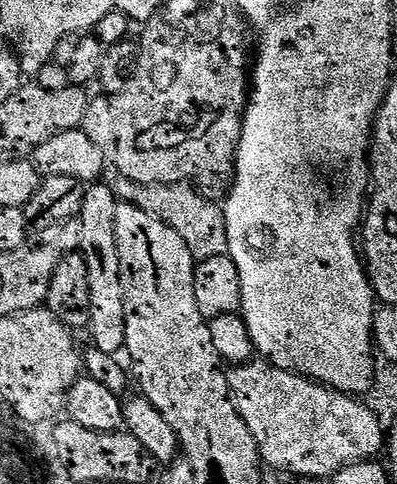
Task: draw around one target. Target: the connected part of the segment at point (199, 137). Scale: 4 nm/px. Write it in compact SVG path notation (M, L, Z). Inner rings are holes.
M205 39L198 47L198 51L191 53L188 49L183 61L176 69L176 75L173 83L164 83L162 75L163 69L158 67L157 63L152 61L144 69L144 78L133 76L126 88L114 95L100 95L97 101L89 100L88 109L85 111L85 117L82 124L84 134L102 151L105 162L115 172L126 175L126 179L131 181L140 181L144 185L179 185L187 183L194 185L203 197L213 199L223 199L228 196L228 190L232 188L232 182L236 175L236 148L240 142L240 132L244 122L244 111L248 108L248 94L250 92L250 57L244 54L244 49L240 45L219 45L212 39Z

